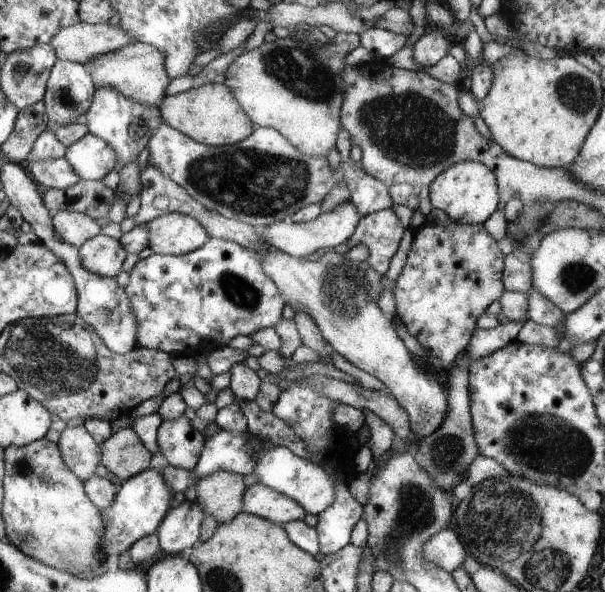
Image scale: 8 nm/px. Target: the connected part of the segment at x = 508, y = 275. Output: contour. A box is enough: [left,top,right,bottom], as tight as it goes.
[502,252,532,293]

